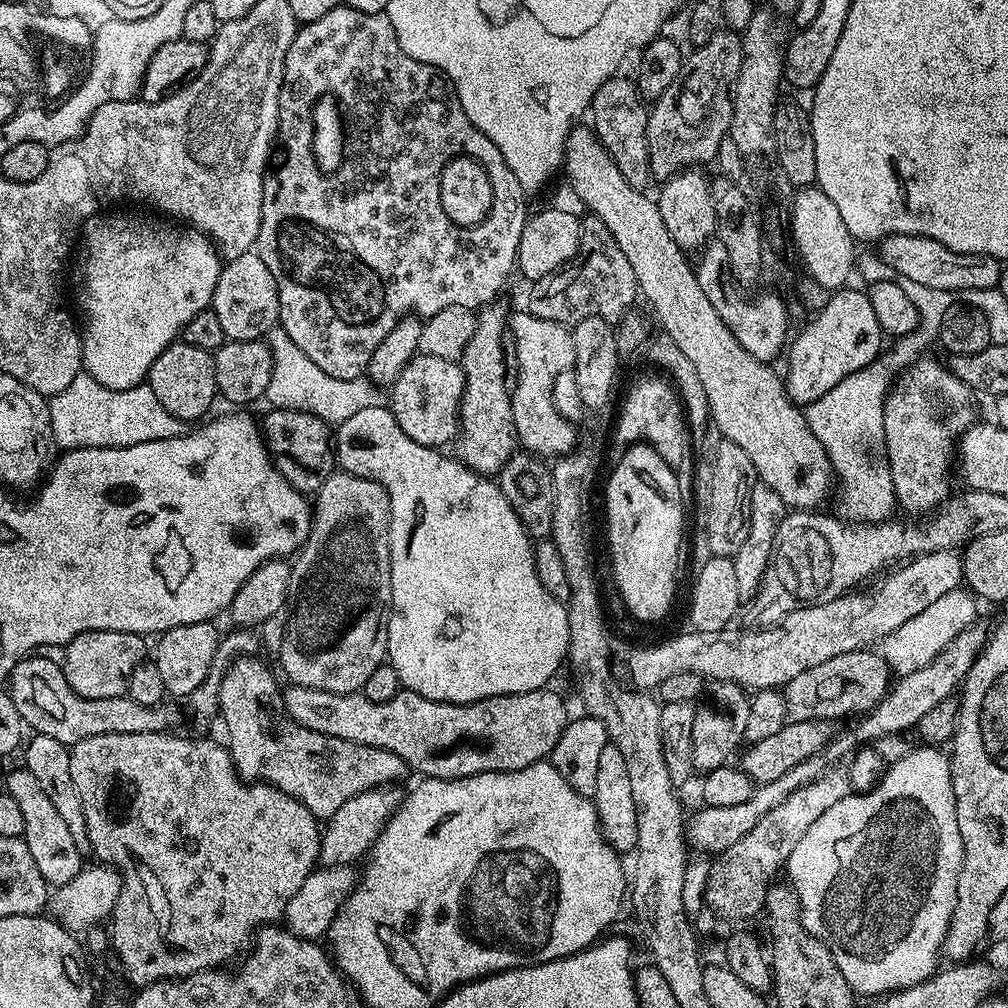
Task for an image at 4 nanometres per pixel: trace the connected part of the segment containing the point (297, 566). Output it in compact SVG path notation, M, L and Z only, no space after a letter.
M340 470L335 474L326 478L326 482L320 487L319 492L314 496L314 507L312 508L312 529L308 531L308 537L304 540L299 552L295 553L294 559L291 561L292 573L290 574L290 590L288 591L288 604L286 617L288 621L284 624L284 641L280 644L280 664L284 667L284 672L289 676L292 684L305 684L307 688L321 688L327 692L337 692L338 694L346 694L347 692L359 693L363 689L366 678L370 678L370 673L378 670L378 666L385 663L388 654L388 617L392 607L392 579L390 578L390 546L388 545L388 515L390 514L390 498L388 491L374 480L366 480L358 476L350 476L347 472Z

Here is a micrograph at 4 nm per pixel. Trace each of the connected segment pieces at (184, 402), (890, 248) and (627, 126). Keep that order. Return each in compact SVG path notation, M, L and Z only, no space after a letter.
M173 342L166 350L162 350L162 354L158 354L150 366L146 383L154 390L158 402L170 410L170 414L185 422L203 421L209 415L207 412L211 410L212 403L216 398L218 400L213 353L183 342Z
M894 234L886 236L878 244L878 255L882 262L893 267L898 274L918 282L919 285L932 286L937 290L990 290L1000 283L1001 261L986 254L962 254L934 242L934 238Z
M617 74L602 82L598 86L598 94L594 94L590 109L591 127L602 146L612 155L618 170L626 178L626 182L637 186L644 186L647 180L653 179L652 171L648 165L648 113L649 105L636 86L635 79Z

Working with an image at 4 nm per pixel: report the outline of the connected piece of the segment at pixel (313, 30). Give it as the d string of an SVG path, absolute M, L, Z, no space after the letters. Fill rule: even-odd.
M341 6L330 10L330 14L322 14L322 18L318 18L309 24L300 24L296 29L296 37L294 42L290 42L290 50L286 50L286 62L284 63L284 85L280 91L278 98L278 126L276 127L277 141L274 145L274 163L267 169L264 177L264 193L262 194L262 218L260 219L260 233L255 242L255 247L258 249L262 261L266 262L266 266L270 266L270 274L274 274L274 282L278 286L278 302L280 303L280 318L278 321L279 327L286 330L286 334L290 334L290 342L294 342L294 346L298 346L298 350L302 350L302 354L306 354L306 358L310 358L310 362L320 367L321 370L326 370L326 374L330 374L330 378L354 378L355 376L364 376L368 371L368 363L374 354L374 350L378 350L378 345L382 343L382 338L386 338L386 334L390 334L390 330L394 330L394 326L400 320L405 319L409 314L415 314L420 318L427 318L438 314L440 310L446 310L448 306L460 306L462 308L471 308L473 310L483 309L485 306L491 305L497 299L496 296L504 288L504 283L508 280L508 275L514 272L516 264L516 251L518 250L518 242L522 238L522 230L530 215L530 207L526 201L526 194L522 190L522 186L518 186L518 178L514 178L514 174L510 170L510 166L506 166L506 158L502 158L502 154L497 148L490 147L488 139L480 135L480 131L468 132L468 124L470 118L466 118L466 114L462 110L462 102L458 102L456 91L449 84L447 76L443 72L439 72L437 68L430 64L423 64L414 58L410 58L410 54L406 54L406 50L402 50L402 46L398 46L398 34L394 34L394 26L390 26L390 18L384 13L378 14L362 14L358 10L347 6ZM324 97L332 97L336 103L340 105L341 113L345 121L350 122L346 128L346 143L344 146L344 161L340 163L339 168L335 172L323 172L314 158L314 150L312 149L312 107L316 105L317 100ZM488 151L488 160L486 159L486 167L489 174L490 182L493 184L493 204L490 206L490 212L486 214L485 220L472 228L463 228L456 225L446 216L443 210L442 198L439 196L440 175L443 168L448 164L449 160L454 159L464 153L471 154L473 157L483 157L483 152Z

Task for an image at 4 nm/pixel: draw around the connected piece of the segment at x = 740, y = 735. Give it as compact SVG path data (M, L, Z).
M714 680L705 687L696 704L692 735L694 742L692 766L697 773L710 773L729 763L733 759L732 755L733 757L737 755L738 749L745 743L746 722L750 719L751 705L749 693L739 684L731 684L726 680Z

